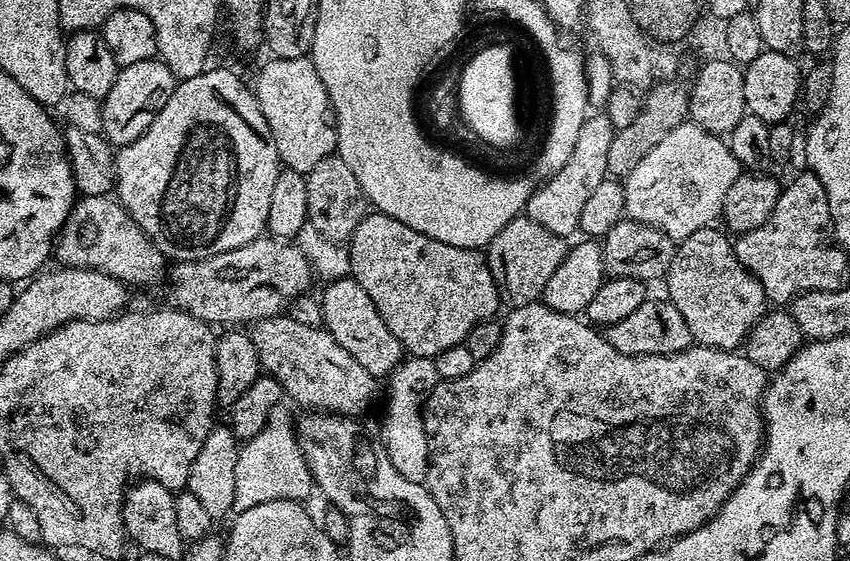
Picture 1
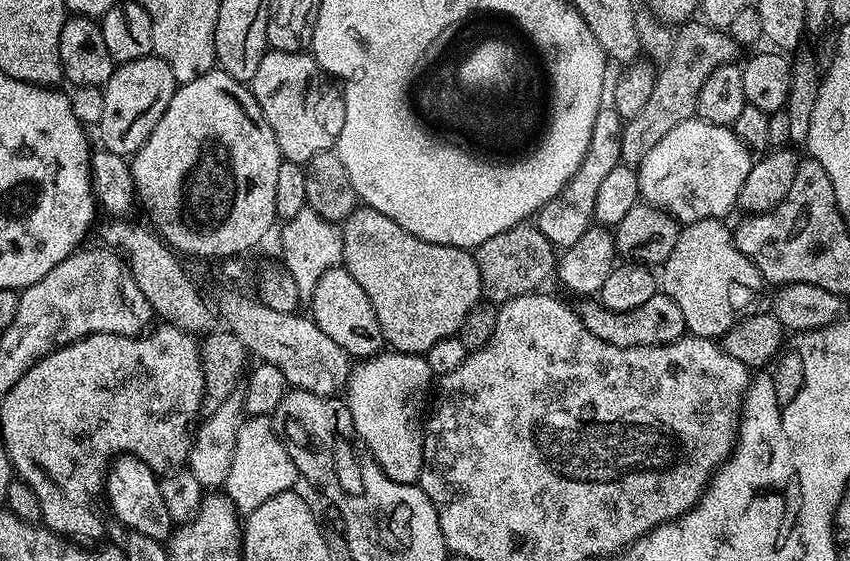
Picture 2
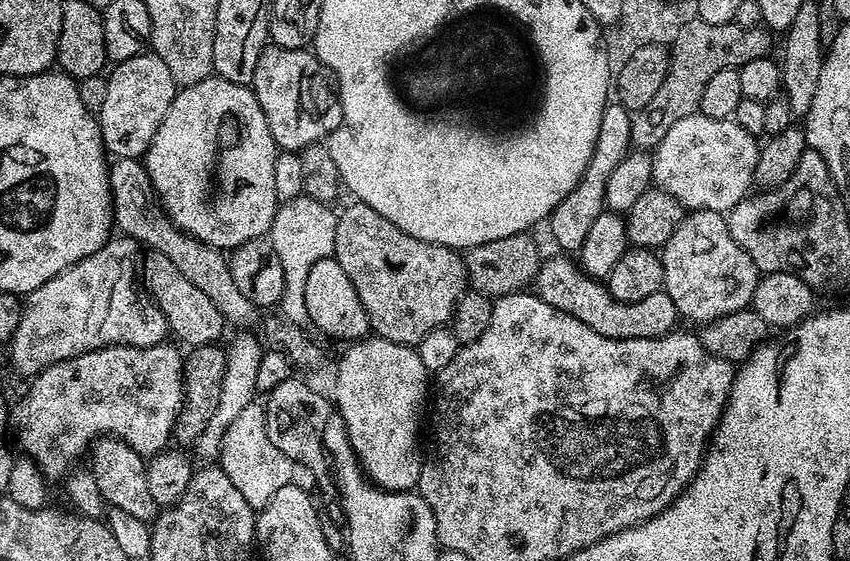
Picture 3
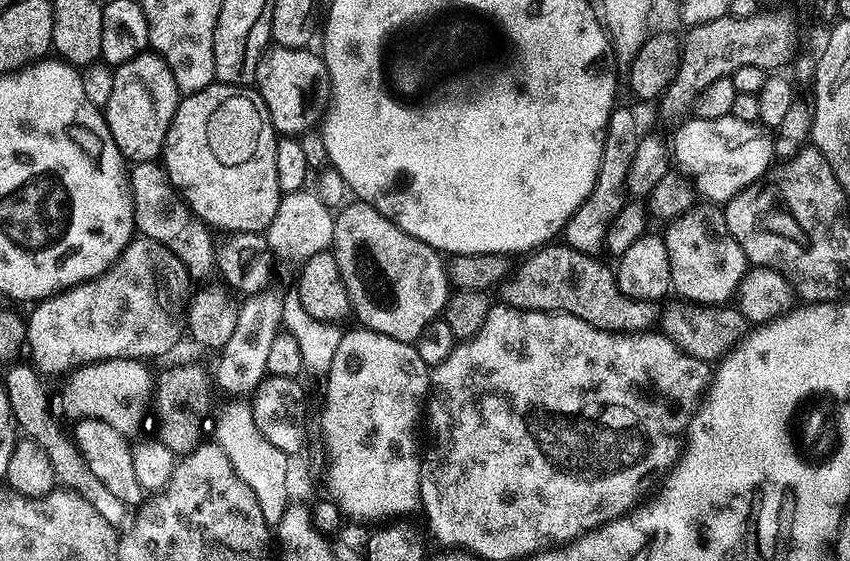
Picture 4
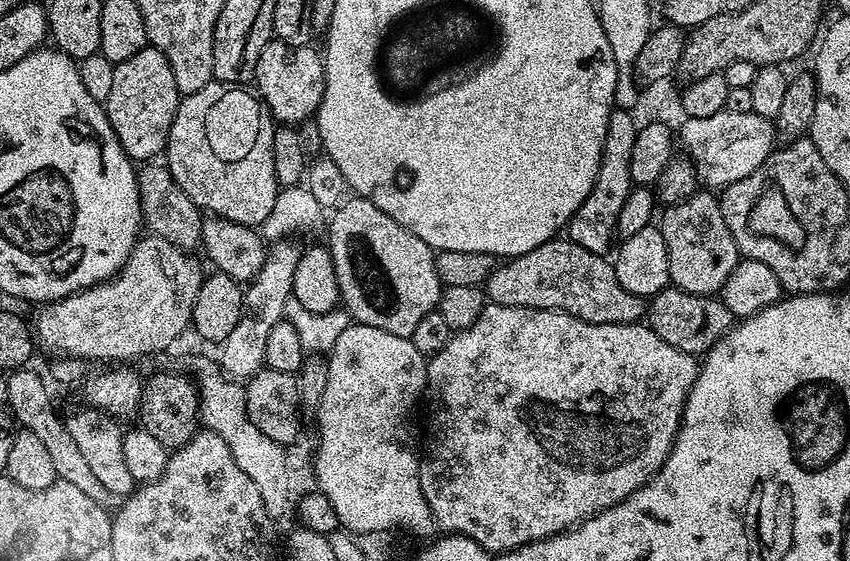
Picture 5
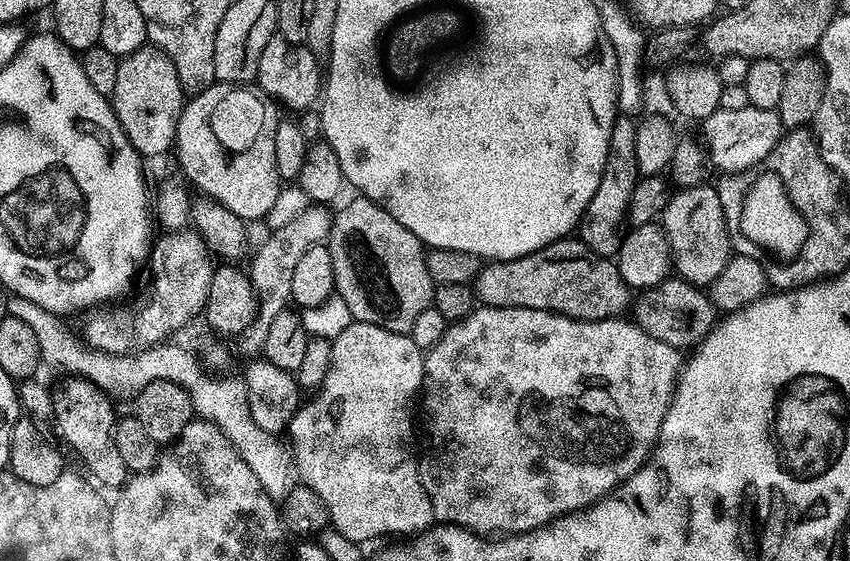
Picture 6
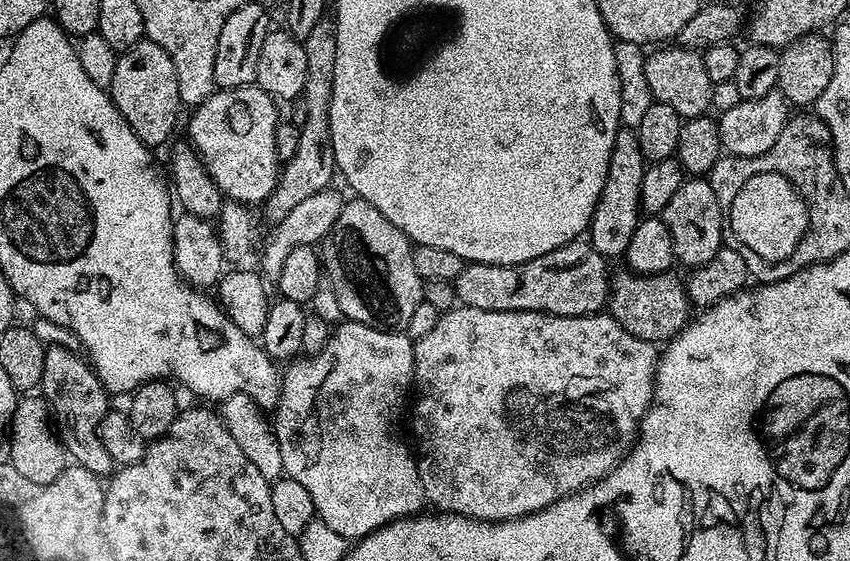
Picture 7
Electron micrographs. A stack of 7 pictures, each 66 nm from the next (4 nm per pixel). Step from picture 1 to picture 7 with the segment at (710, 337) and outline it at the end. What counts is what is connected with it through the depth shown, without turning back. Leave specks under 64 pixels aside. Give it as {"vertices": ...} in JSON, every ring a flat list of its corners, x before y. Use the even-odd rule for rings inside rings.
{"vertices":[[688,178,674,193,674,198,664,208,662,219,670,230,674,257,685,264,685,269,701,268,708,264,722,247,726,236,726,221,720,208,720,200,714,194,711,183,704,178]]}

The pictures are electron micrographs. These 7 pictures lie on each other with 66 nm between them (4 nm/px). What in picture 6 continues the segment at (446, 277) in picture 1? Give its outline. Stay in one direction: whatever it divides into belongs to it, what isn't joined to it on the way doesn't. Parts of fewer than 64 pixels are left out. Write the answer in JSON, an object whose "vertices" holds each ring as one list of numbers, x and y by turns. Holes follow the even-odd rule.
{"vertices":[[355,199,333,215,332,229,326,241,330,262,334,264,335,295,346,302,353,321,382,326,382,330,391,332,411,333,418,314,432,304,434,283,427,269,426,245,380,204,373,200]]}

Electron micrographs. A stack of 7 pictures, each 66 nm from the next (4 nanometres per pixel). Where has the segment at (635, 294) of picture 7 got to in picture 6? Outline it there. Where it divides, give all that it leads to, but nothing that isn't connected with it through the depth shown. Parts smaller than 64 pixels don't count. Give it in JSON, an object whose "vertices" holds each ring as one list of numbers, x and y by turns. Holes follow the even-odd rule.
{"vertices":[[679,278,663,280,658,286,643,289,637,296,640,297,634,300,634,323,650,338,666,342,666,346,681,350,693,349,718,320,716,307,710,303,707,295,697,285,688,284]]}

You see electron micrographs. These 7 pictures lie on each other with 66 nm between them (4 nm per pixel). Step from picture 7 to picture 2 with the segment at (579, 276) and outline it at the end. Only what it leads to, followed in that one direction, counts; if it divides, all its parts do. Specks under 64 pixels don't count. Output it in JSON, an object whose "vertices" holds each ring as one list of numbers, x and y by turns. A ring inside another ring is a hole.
{"vertices":[[660,290,654,294,654,298,642,302,642,306,634,306,634,310,615,312,592,298,585,299,581,304,584,305,579,305,578,315,586,330,590,330,594,338,610,342,610,346,662,346,680,339,686,332,682,310,678,310,674,298,664,295]]}

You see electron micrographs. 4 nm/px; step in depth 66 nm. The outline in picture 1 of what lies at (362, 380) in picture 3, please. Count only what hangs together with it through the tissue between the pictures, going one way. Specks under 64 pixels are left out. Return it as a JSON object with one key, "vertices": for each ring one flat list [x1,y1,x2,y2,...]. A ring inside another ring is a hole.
{"vertices":[[408,356,392,375,387,377,388,409,380,424,379,443,384,445,394,470,410,482,424,484,428,479,428,439,424,429,424,404,438,382,435,359,427,356]]}

